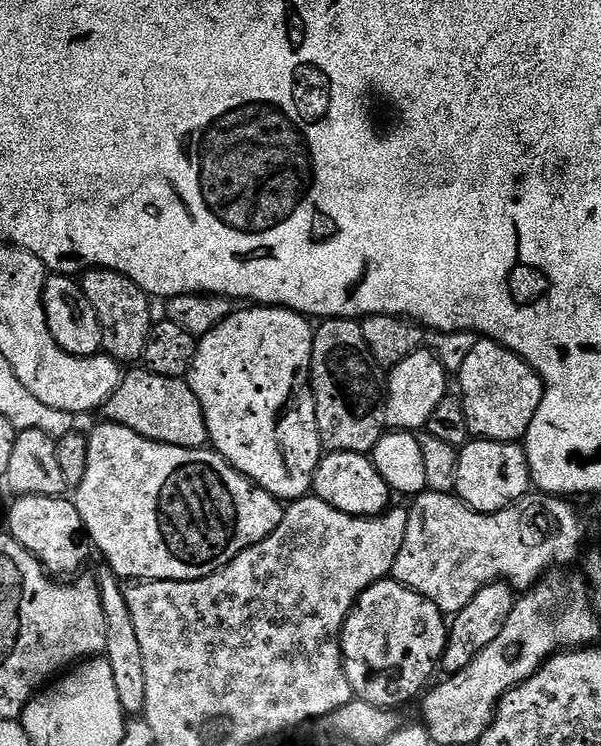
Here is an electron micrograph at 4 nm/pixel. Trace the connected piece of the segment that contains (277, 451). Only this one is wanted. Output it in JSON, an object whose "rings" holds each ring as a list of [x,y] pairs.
{"rings":[[[245,308],[245,312],[233,311],[210,334],[199,337],[196,357],[186,379],[202,406],[211,447],[223,460],[277,500],[301,500],[312,492],[312,479],[322,455],[312,397],[314,328],[308,325],[309,317],[288,308]]]}

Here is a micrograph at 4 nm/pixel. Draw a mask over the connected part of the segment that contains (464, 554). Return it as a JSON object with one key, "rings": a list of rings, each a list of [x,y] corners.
{"rings":[[[431,491],[422,492],[411,501],[408,508],[406,538],[402,542],[402,550],[398,550],[398,558],[394,558],[391,579],[397,580],[399,584],[418,594],[422,594],[422,598],[430,598],[434,602],[434,606],[438,606],[440,611],[445,614],[455,614],[462,611],[474,598],[474,594],[478,594],[478,590],[482,590],[488,584],[504,581],[513,590],[527,590],[549,570],[555,569],[557,566],[572,566],[572,563],[579,558],[580,543],[584,540],[584,528],[580,525],[580,512],[572,504],[575,503],[551,494],[529,494],[511,504],[509,508],[504,508],[501,512],[475,512],[455,495]]]}

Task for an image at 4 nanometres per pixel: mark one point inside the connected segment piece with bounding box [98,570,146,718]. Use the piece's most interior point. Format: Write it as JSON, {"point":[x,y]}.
{"point":[123,651]}

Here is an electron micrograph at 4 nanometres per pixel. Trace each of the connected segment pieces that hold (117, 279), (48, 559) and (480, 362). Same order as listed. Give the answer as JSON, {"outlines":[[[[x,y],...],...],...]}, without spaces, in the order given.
{"outlines":[[[[89,268],[83,273],[79,285],[86,294],[86,302],[90,302],[90,306],[94,306],[94,314],[98,314],[98,326],[102,326],[103,351],[117,362],[139,361],[146,350],[154,323],[153,301],[148,293],[130,282],[130,278],[109,268]]],[[[16,496],[13,501],[8,508],[7,531],[10,535],[26,551],[35,554],[44,571],[53,577],[68,578],[79,573],[88,560],[90,548],[87,543],[80,544],[84,523],[75,503],[64,496]]],[[[477,339],[474,351],[466,357],[466,362],[462,365],[458,380],[458,395],[464,403],[468,430],[473,437],[507,444],[523,441],[527,437],[530,422],[534,422],[534,414],[538,414],[538,406],[544,397],[544,384],[540,375],[523,358],[496,340]]]]}

